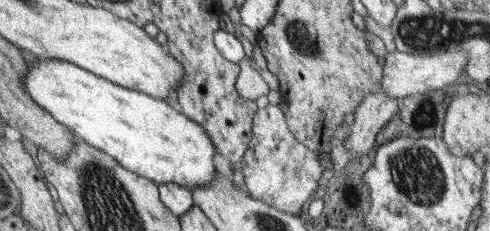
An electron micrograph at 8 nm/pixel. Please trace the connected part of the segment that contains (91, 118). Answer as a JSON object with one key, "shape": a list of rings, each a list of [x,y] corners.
{"shape":[[[38,58],[34,65],[28,66],[23,87],[36,105],[45,109],[58,123],[71,129],[79,139],[107,153],[124,169],[148,178],[156,185],[178,184],[188,189],[205,188],[214,179],[214,155],[217,151],[212,140],[199,123],[188,119],[170,101],[135,89],[126,89],[68,61],[46,58]]]}

